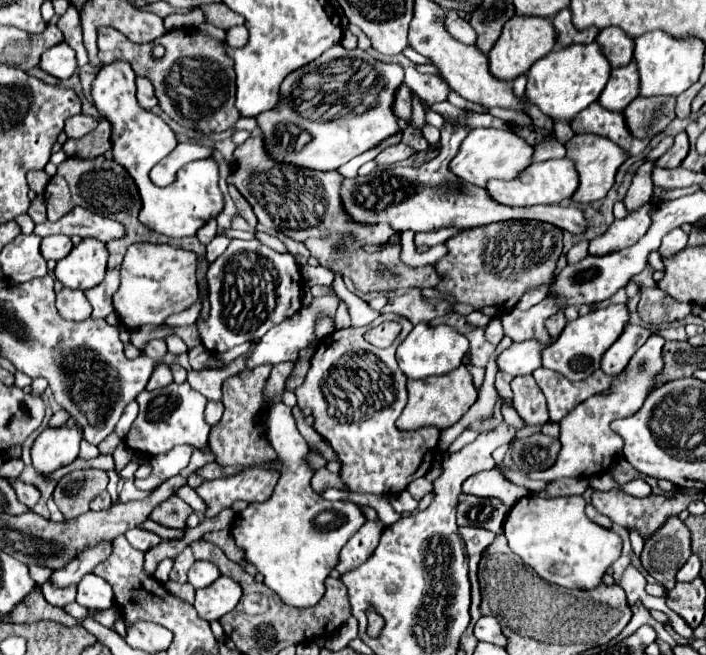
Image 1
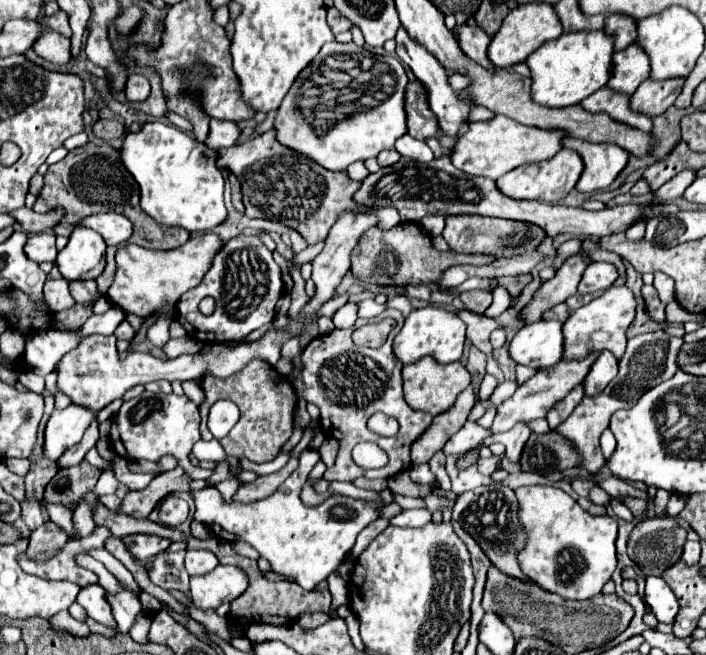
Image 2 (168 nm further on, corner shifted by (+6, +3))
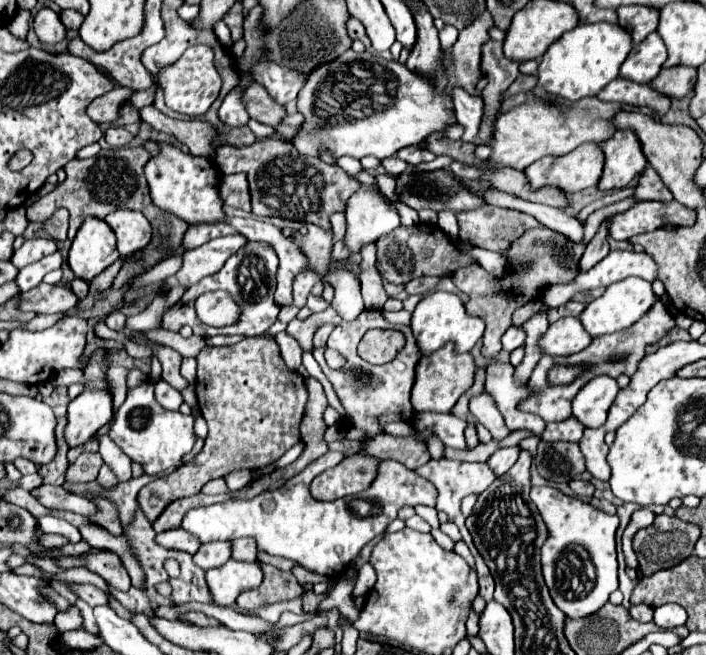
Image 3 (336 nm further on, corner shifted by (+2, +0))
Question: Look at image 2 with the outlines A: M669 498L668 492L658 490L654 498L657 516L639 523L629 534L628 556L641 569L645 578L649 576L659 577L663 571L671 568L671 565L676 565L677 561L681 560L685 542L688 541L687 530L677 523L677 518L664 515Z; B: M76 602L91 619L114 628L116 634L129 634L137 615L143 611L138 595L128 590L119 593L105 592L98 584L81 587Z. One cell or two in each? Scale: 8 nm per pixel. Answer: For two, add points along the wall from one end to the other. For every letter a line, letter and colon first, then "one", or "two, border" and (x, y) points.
A: one
B: two, border (105, 592), (104, 597), (110, 607), (116, 629), (119, 632)

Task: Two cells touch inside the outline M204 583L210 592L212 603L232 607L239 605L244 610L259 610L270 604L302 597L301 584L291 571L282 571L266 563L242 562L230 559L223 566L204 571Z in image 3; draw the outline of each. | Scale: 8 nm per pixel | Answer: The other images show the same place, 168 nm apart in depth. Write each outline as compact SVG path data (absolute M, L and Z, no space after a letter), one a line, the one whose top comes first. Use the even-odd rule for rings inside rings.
M230 559L223 566L204 571L204 583L210 592L212 603L232 607L242 592L259 588L263 571L256 562Z
M259 563L263 580L259 588L242 592L236 603L244 610L259 610L270 604L302 597L301 584L291 571L282 571L266 563Z

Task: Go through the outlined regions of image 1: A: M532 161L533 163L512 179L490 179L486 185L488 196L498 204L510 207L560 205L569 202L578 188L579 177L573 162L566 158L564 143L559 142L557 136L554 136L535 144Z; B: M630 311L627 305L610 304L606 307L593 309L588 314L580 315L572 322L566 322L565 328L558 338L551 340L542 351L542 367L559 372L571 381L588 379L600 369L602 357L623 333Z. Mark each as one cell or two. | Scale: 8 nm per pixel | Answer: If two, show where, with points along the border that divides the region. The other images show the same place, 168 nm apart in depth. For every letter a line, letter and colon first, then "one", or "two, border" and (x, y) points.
A: two, border (565, 158), (547, 158), (533, 162)
B: one

